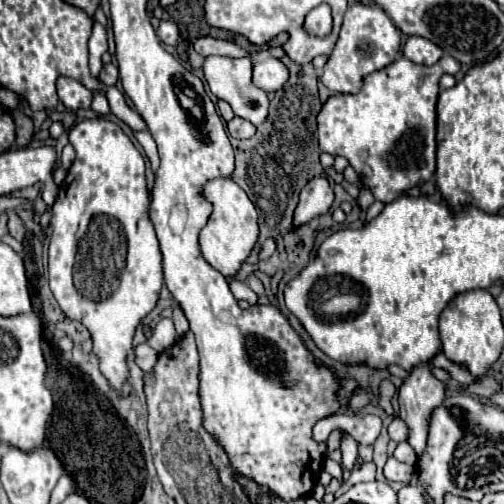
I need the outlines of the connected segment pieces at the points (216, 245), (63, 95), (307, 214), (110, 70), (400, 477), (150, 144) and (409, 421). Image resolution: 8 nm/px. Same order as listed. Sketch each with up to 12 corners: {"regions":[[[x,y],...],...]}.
{"regions":[[[232,179],[202,197],[212,215],[200,231],[204,259],[234,277],[258,241],[258,213]],[[68,77],[58,79],[66,109],[88,109],[92,91]],[[324,177],[300,193],[292,225],[302,227],[332,207],[334,193]],[[114,63],[102,67],[98,77],[106,85],[116,85],[118,67]],[[388,457],[384,477],[396,483],[410,483],[414,469]],[[148,131],[134,133],[144,147],[152,171],[160,165],[156,141]],[[430,363],[414,367],[398,391],[408,443],[420,457],[428,419],[444,401]]]}

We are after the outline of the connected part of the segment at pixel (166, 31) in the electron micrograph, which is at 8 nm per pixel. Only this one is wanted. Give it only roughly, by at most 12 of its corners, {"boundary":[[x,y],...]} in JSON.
{"boundary":[[162,21],[156,35],[164,45],[176,45],[178,27]]}

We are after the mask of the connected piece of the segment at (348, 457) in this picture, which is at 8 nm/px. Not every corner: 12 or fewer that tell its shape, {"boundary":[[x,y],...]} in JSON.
{"boundary":[[348,435],[342,439],[342,465],[352,471],[358,443]]}

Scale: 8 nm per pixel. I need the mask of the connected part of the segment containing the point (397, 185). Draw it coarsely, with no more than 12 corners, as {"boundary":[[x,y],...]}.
{"boundary":[[398,55],[322,103],[320,151],[378,201],[436,173],[444,55]]}

